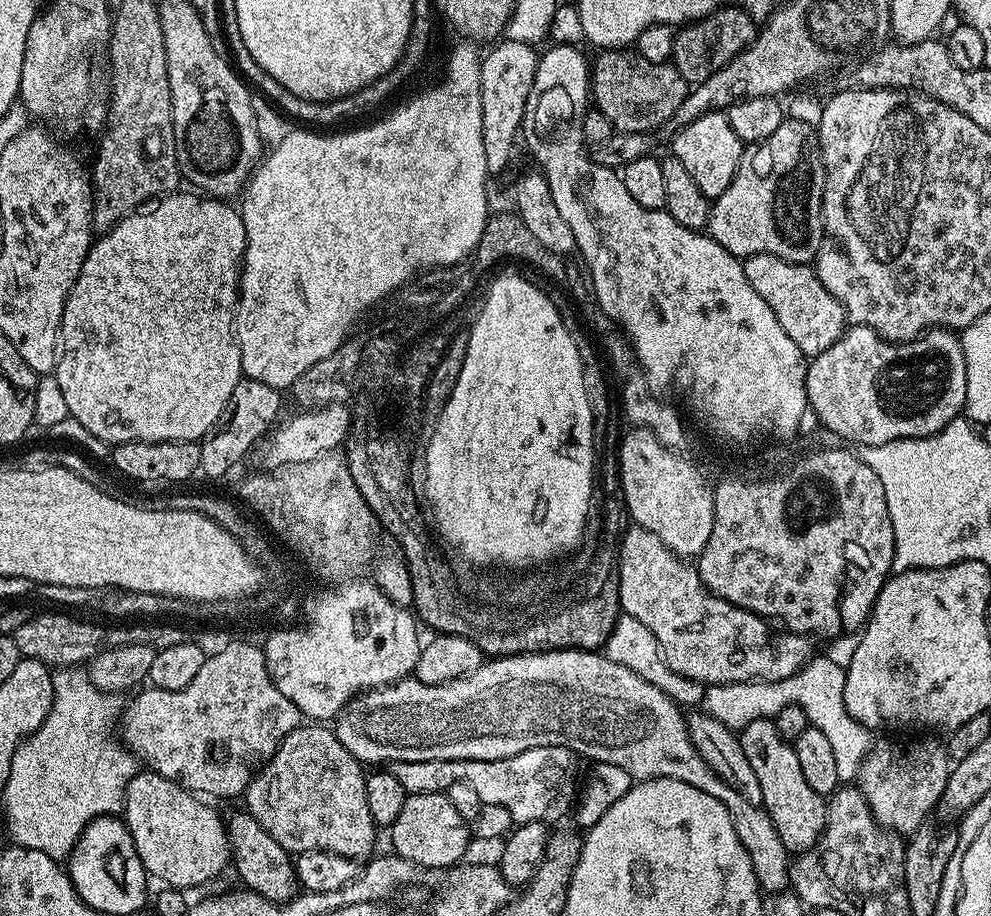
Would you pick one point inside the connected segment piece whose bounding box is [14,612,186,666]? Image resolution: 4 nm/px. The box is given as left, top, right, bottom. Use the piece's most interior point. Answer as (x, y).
(54, 638)

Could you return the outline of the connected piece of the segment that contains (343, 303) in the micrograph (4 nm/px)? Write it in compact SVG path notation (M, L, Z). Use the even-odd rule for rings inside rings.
M460 42L448 56L448 65L444 68L444 77L433 88L424 88L417 96L400 104L389 116L381 120L373 119L369 128L360 128L357 132L340 132L337 136L323 136L320 130L292 132L276 144L272 153L265 155L257 163L243 193L244 205L238 211L246 226L246 246L244 259L238 268L238 295L234 309L234 331L236 345L240 351L242 373L247 379L266 382L281 390L291 389L292 384L314 362L330 358L349 337L344 330L348 320L353 320L357 308L375 300L381 292L386 292L393 284L409 283L421 270L435 268L446 264L459 264L467 261L475 253L482 238L490 209L488 209L488 180L485 147L482 140L482 103L479 97L479 76L481 53L476 53L471 43Z

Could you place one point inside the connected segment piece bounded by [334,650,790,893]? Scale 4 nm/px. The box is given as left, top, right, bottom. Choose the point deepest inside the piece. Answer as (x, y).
(578, 700)

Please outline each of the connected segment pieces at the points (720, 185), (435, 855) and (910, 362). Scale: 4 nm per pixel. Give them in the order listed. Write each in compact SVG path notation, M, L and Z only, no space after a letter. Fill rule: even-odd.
M723 111L707 112L694 118L694 122L690 122L685 128L679 128L671 139L671 155L676 156L678 162L682 162L690 178L694 178L698 190L706 194L709 201L718 199L722 190L726 190L726 186L734 182L734 174L746 146L738 138L738 134L734 134L734 126L730 126Z
M447 794L408 795L406 802L402 802L402 810L398 818L390 825L392 832L391 851L397 856L414 862L421 870L436 868L447 870L465 859L464 851L470 841L470 829L467 822L458 814L458 810L450 802Z
M852 324L845 327L843 334L830 346L830 350L822 350L822 354L811 357L808 360L808 373L806 374L806 394L808 395L808 407L811 415L816 415L830 431L836 436L841 436L844 441L852 446L865 444L866 446L882 446L886 442L894 442L902 438L918 438L919 436L933 436L940 432L951 420L957 419L964 412L966 402L966 358L962 358L962 346L959 335L955 331L946 328L930 328L922 336L915 340L905 340L902 344L893 344L890 340L884 340L870 326Z

